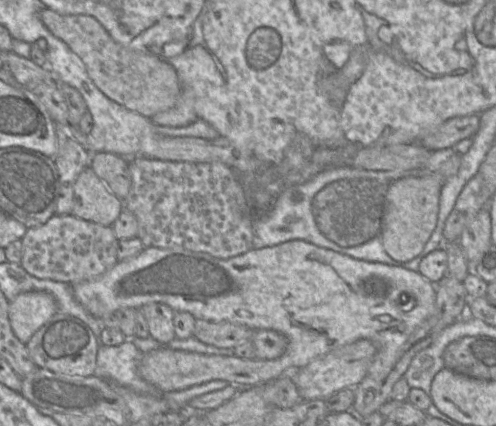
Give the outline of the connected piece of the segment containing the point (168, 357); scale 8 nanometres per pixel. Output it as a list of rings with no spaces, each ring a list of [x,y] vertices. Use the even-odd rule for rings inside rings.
[[[291,240],[272,247],[263,247],[261,249],[253,249],[245,254],[232,257],[229,259],[215,258],[209,254],[201,252],[192,252],[181,247],[174,248],[144,248],[136,256],[117,262],[107,273],[102,277],[93,280],[81,282],[72,285],[73,295],[75,299],[94,317],[102,319],[104,316],[110,315],[115,311],[123,308],[140,309],[142,306],[149,303],[163,303],[171,307],[175,312],[188,312],[195,317],[195,319],[202,319],[211,322],[227,321],[234,324],[239,324],[248,327],[254,331],[258,330],[274,330],[285,335],[288,339],[288,346],[282,356],[273,360],[247,360],[235,356],[221,356],[221,355],[204,355],[199,353],[187,352],[182,350],[172,350],[168,347],[162,347],[157,350],[152,350],[143,355],[140,362],[138,373],[142,379],[152,384],[163,392],[181,391],[188,389],[195,385],[200,385],[213,380],[227,381],[230,385],[237,386],[241,390],[251,388],[259,384],[271,382],[285,374],[298,370],[316,358],[322,357],[342,346],[354,343],[360,339],[367,339],[372,342],[376,348],[376,353],[368,368],[368,375],[375,380],[383,380],[393,369],[397,356],[407,341],[409,336],[427,319],[435,309],[436,302],[436,284],[431,283],[425,279],[419,272],[405,269],[378,262],[368,262],[365,260],[355,259],[341,253],[316,246],[312,243],[303,240]],[[402,294],[407,294],[408,297],[415,299],[415,307],[405,312],[401,309]]]

